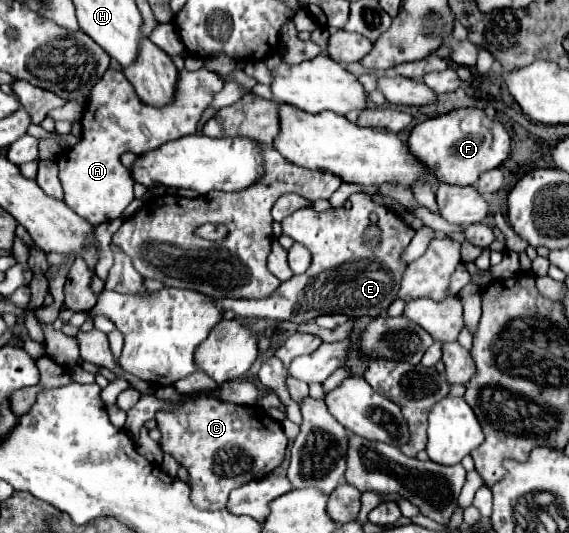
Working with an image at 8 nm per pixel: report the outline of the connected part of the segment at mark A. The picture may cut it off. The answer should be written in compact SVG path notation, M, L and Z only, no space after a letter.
M201 68L197 72L179 72L179 100L159 112L147 106L129 80L115 70L107 70L91 90L91 102L83 112L83 138L71 150L57 156L59 180L65 186L65 203L93 226L115 220L135 200L133 178L121 164L123 152L149 152L165 142L195 134L197 122L211 102L211 96L223 88L223 80Z

